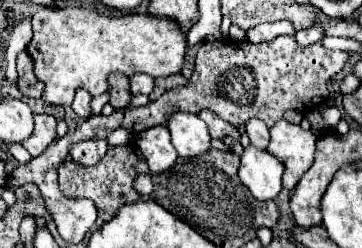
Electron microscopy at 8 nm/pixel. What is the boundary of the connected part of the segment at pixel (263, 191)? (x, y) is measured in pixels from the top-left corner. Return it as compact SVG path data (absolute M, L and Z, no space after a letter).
M248 146L242 154L238 176L258 200L274 200L282 190L284 166L272 154Z

